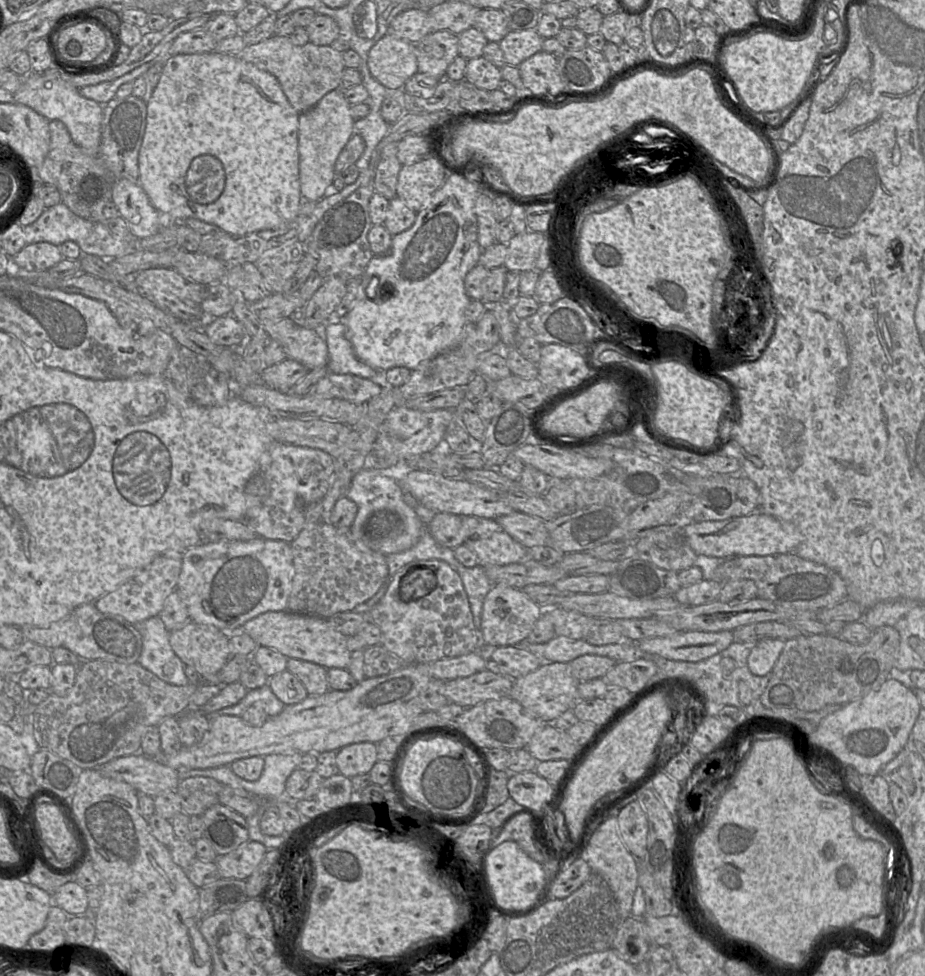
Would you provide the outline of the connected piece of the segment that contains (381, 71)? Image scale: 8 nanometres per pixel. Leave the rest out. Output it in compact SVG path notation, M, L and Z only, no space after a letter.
M387 33L370 49L368 68L371 75L390 91L401 91L405 83L418 72L414 44Z

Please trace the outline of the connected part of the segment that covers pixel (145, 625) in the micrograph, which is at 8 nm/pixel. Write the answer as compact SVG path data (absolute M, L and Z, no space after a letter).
M159 614L134 626L142 637L142 650L137 663L167 683L176 686L189 683L186 665L171 648L169 631Z

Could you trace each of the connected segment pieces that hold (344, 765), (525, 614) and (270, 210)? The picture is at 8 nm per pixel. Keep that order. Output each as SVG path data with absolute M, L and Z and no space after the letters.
M375 743L351 744L337 752L338 772L348 778L368 774L377 761Z
M494 584L483 602L480 631L483 645L521 645L533 630L544 609L533 602L521 589Z
M215 51L168 57L159 82L146 101L144 134L138 153L138 184L158 212L168 213L169 220L183 222L195 218L213 224L234 237L261 230L278 229L292 221L303 202L300 192L298 129L299 113L292 107L276 77L237 56Z

